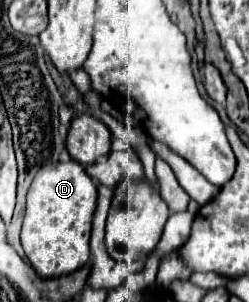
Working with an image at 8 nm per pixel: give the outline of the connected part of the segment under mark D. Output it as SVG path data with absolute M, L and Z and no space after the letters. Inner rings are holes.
M77 161L45 165L45 169L37 173L27 193L21 243L39 277L63 277L89 265L89 235L95 203L97 187Z

